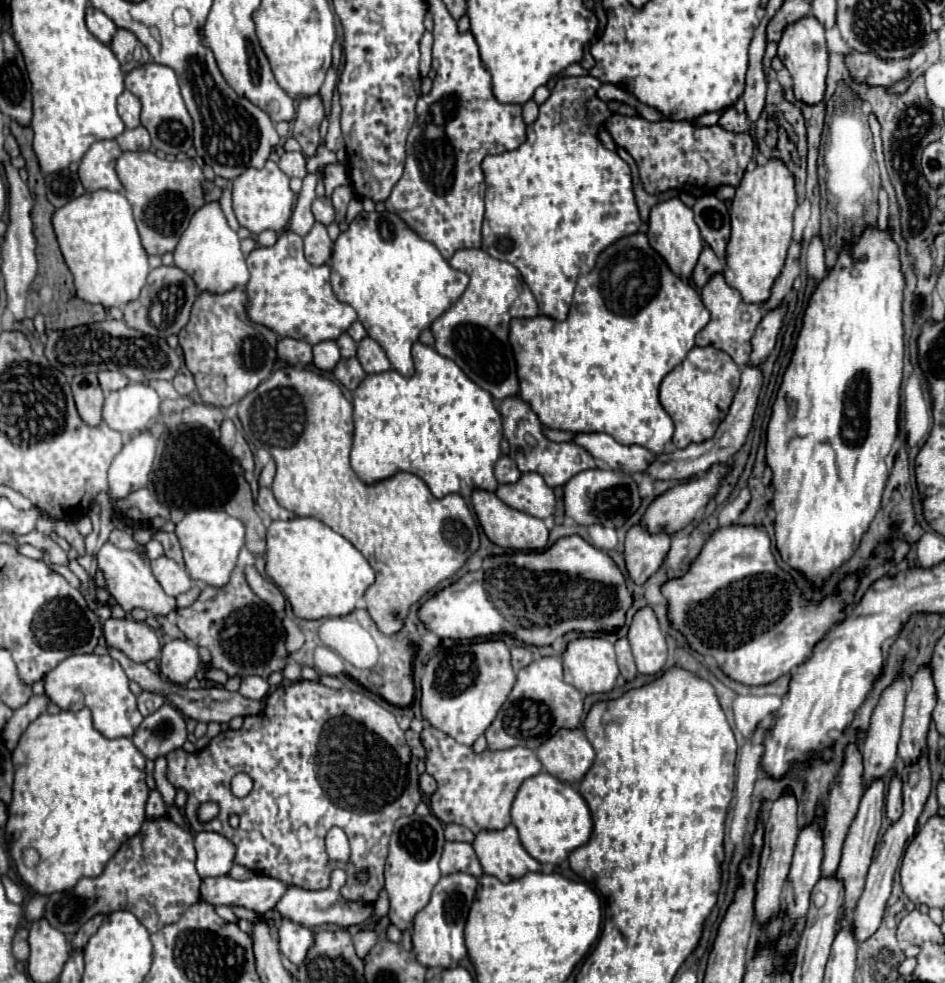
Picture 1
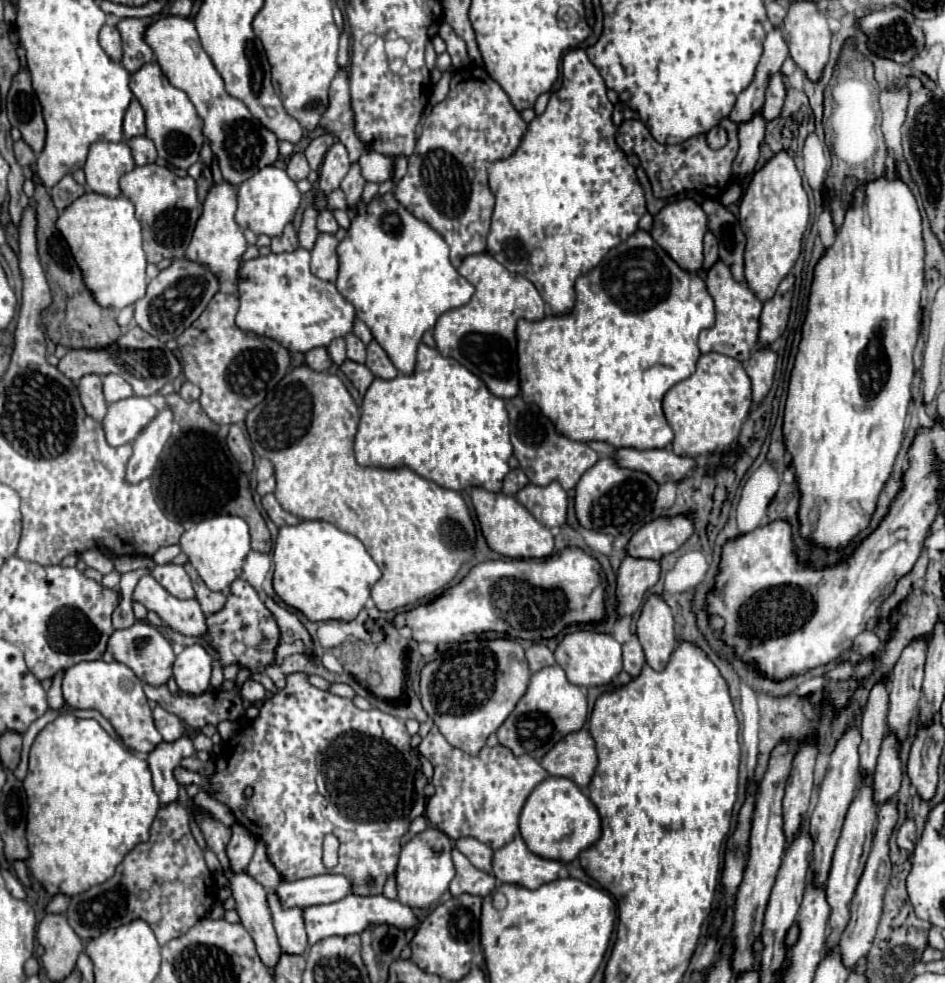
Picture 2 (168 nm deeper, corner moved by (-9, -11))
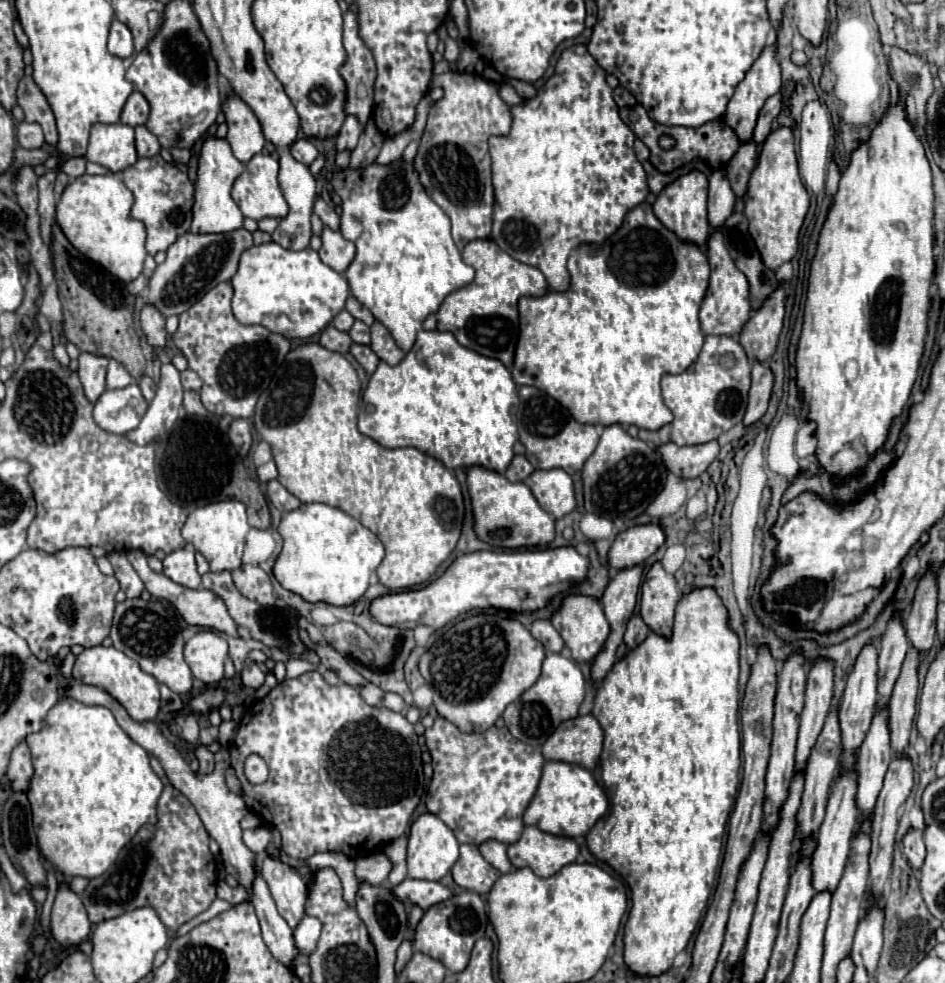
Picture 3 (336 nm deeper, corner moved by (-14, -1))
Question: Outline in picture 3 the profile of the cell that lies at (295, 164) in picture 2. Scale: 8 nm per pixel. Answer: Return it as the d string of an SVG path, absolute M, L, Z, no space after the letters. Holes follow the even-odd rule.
M301 138L301 140L293 142L293 146L291 146L291 154L293 154L293 158L295 158L295 160L299 160L299 162L303 162L303 164L307 164L307 166L309 166L309 164L317 158L319 150L315 148L315 144L313 144L311 140Z

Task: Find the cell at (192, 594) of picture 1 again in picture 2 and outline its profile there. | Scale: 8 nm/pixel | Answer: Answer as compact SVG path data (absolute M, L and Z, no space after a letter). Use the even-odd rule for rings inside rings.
M186 562L186 564L184 564L184 570L188 572L188 576L190 576L190 578L192 578L192 582L194 582L196 600L200 602L202 612L204 612L206 616L208 616L208 614L218 612L218 610L224 606L226 596L224 596L222 592L212 592L212 590L208 590L208 588L206 588L206 584L202 582L202 578L198 576L198 572L194 570L194 566L192 566L190 562Z

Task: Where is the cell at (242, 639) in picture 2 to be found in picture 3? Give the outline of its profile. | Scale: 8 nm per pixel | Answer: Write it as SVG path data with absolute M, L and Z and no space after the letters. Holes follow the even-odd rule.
M243 564L233 572L233 582L239 588L239 592L259 604L273 604L275 594L273 594L273 584L267 576L267 572L261 566L253 564Z

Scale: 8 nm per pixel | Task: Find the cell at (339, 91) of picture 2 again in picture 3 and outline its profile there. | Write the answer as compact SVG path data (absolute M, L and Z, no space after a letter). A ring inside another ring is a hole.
M345 14L343 46L347 50L347 62L343 64L343 78L347 82L345 112L355 114L361 124L367 122L373 110L373 84L375 84L375 60L371 50L359 36L359 24L355 14Z

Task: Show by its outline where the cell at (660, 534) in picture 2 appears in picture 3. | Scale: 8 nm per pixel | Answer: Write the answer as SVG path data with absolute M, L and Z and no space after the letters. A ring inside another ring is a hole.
M659 524L635 526L621 532L609 550L609 568L625 570L643 564L661 544L665 542L665 532Z

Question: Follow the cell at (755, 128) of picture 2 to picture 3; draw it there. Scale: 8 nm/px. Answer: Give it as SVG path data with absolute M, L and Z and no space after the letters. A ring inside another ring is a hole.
M745 142L737 150L737 154L731 158L731 162L727 164L727 178L737 198L745 198L747 182L755 168L755 162L757 162L757 146L755 142Z

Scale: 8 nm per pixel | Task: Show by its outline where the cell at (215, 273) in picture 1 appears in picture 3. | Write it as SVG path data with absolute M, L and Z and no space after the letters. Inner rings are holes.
M207 136L201 146L201 154L199 154L191 232L195 232L195 234L231 232L231 230L237 230L239 226L243 226L243 214L231 198L231 186L241 172L243 172L243 164L233 156L229 142L225 138Z

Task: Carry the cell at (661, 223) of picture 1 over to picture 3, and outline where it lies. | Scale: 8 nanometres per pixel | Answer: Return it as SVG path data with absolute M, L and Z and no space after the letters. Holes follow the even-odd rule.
M691 170L689 174L679 176L675 182L665 186L661 194L657 196L653 204L655 216L679 238L685 242L695 242L697 246L703 246L711 234L711 226L707 220L707 176L699 170Z

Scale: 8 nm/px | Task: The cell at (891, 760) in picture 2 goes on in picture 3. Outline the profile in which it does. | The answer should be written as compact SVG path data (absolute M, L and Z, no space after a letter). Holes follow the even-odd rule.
M909 648L901 674L895 682L891 700L889 700L889 728L891 728L891 746L895 754L901 754L909 742L909 730L913 726L917 710L917 690L919 690L919 660L921 654L917 648Z

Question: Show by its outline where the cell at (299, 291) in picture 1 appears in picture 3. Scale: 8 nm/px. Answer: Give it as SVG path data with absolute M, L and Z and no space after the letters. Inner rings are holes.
M269 242L253 246L241 254L239 268L231 278L233 316L241 324L261 324L271 332L287 338L311 338L321 332L339 310L343 310L349 296L347 280L321 262L311 248L293 252Z

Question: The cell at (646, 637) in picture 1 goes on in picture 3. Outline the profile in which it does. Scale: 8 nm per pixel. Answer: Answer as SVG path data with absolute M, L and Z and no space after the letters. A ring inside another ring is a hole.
M655 562L651 570L645 574L645 580L641 584L641 608L639 608L641 618L653 632L669 638L679 598L681 590L677 588L673 574L665 572L661 562Z

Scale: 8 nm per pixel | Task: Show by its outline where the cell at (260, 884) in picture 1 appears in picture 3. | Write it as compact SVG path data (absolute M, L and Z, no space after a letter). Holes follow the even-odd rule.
M375 852L375 854L369 854L369 856L357 860L355 874L357 874L357 880L379 884L379 882L387 880L391 868L393 868L393 864L391 864L389 856L385 856L383 852Z

